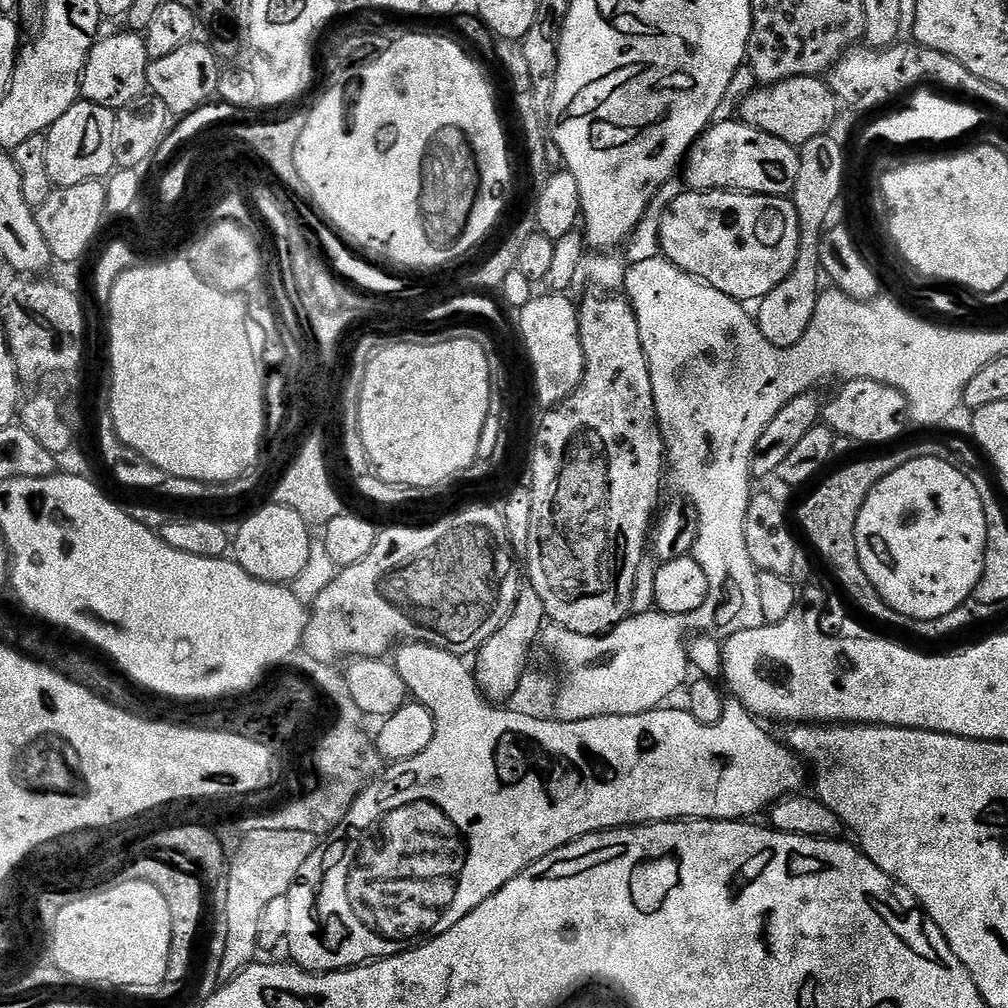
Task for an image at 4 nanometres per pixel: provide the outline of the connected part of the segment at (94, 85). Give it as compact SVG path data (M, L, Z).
M123 31L97 39L90 50L90 58L86 58L86 70L80 79L80 95L91 104L115 110L148 92L150 61L146 42L139 32Z

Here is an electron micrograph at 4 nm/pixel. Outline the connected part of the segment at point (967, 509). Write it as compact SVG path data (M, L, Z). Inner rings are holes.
M934 457L915 458L914 461L906 462L873 486L870 494L862 502L856 519L858 558L862 562L862 570L866 570L866 578L870 578L874 590L878 590L880 597L895 612L911 620L933 620L958 610L958 606L967 604L973 599L973 592L978 586L979 579L982 578L983 558L986 555L986 510L982 510L982 498L978 498L978 490L974 482L970 482L968 472L955 466L953 461L943 461Z

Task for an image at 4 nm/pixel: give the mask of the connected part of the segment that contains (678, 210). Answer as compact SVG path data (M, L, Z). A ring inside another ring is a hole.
M684 190L672 200L672 209L660 220L660 248L665 260L710 282L722 294L741 302L759 302L792 272L800 249L800 223L791 199L755 196L752 192L697 192Z

